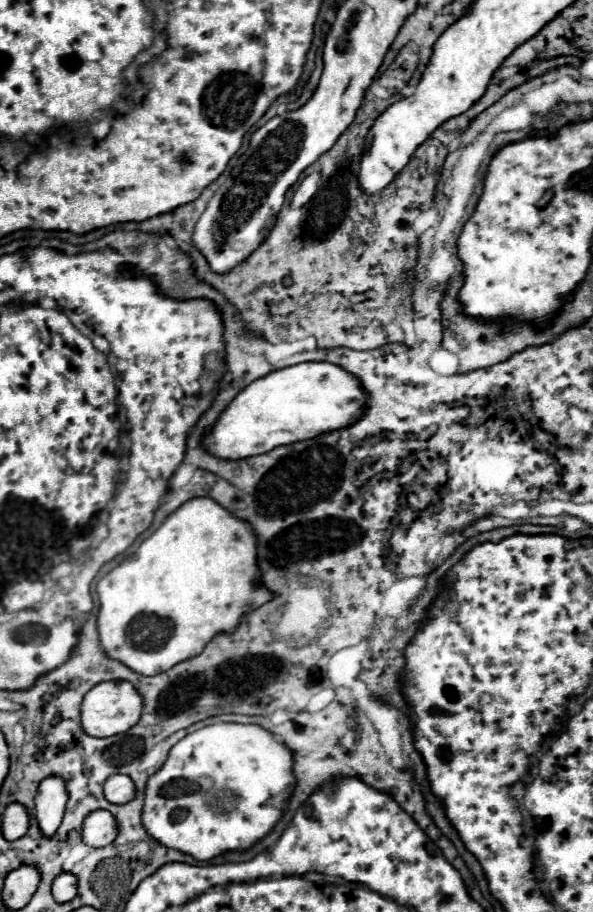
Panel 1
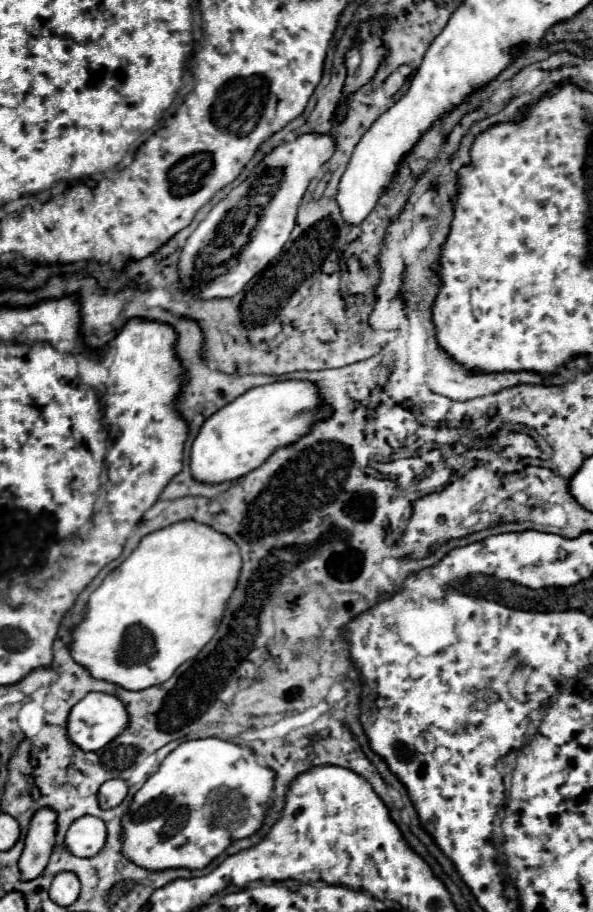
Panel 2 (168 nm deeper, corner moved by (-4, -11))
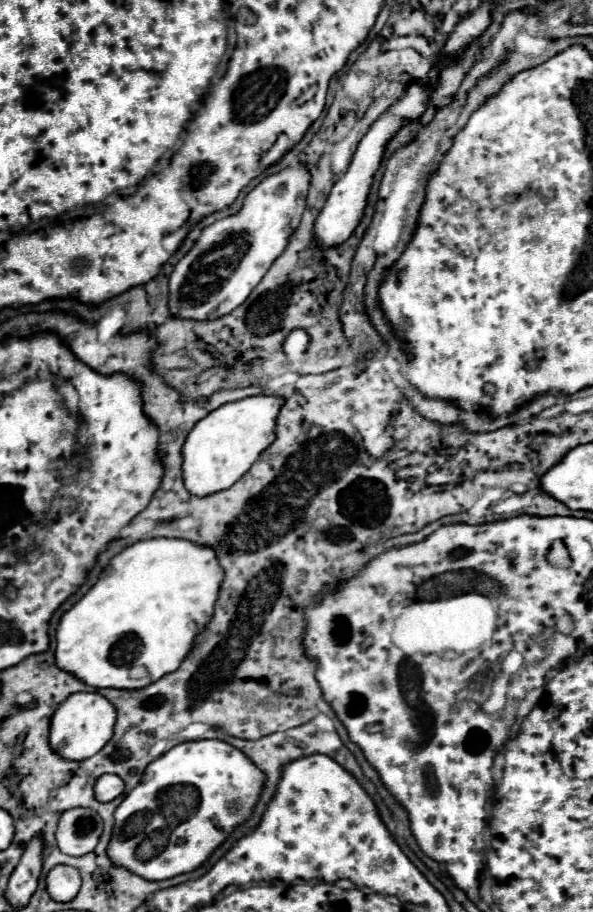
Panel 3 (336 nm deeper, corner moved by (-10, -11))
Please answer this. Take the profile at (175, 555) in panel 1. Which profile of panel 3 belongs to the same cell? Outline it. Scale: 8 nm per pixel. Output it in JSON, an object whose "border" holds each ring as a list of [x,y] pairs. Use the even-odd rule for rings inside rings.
{"border":[[[150,538],[116,554],[98,582],[62,614],[56,628],[56,666],[92,688],[144,688],[164,674],[174,672],[190,652],[194,636],[210,622],[214,600],[222,582],[222,568],[210,548],[198,548],[188,540]]]}

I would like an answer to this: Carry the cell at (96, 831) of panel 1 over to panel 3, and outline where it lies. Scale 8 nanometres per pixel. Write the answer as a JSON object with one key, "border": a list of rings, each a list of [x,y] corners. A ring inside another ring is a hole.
{"border":[[[72,808],[60,814],[56,828],[58,848],[68,856],[92,852],[102,834],[102,818],[90,808]]]}

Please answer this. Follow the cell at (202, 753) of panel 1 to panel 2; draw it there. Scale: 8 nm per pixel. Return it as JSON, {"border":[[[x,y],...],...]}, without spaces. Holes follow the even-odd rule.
{"border":[[[200,738],[200,740],[182,742],[174,752],[170,752],[164,758],[164,762],[160,764],[158,772],[152,774],[146,780],[146,784],[136,792],[136,796],[132,800],[132,806],[130,806],[130,812],[122,818],[122,830],[124,830],[122,850],[124,850],[124,854],[134,864],[140,864],[142,868],[148,868],[148,870],[164,870],[164,868],[190,868],[190,870],[200,870],[200,868],[206,868],[216,856],[220,856],[232,844],[232,840],[248,838],[248,836],[252,836],[254,832],[260,830],[260,826],[264,824],[266,814],[268,814],[270,796],[274,792],[274,776],[276,776],[276,772],[272,772],[272,768],[258,764],[258,760],[254,758],[254,752],[248,746],[240,746],[240,744],[222,740],[222,738]]]}

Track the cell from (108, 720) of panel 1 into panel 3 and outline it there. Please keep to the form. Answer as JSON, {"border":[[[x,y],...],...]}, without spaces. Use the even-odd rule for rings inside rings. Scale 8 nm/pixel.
{"border":[[[98,692],[72,694],[62,704],[58,704],[58,708],[50,718],[48,744],[64,760],[76,760],[76,762],[86,760],[96,752],[100,752],[104,744],[110,740],[110,736],[114,734],[114,720],[116,720],[114,706]]]}

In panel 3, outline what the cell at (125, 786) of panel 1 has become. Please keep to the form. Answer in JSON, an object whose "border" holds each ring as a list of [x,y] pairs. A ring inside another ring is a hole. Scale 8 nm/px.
{"border":[[[102,774],[94,784],[94,796],[98,802],[110,802],[122,792],[124,792],[124,784],[114,774]]]}

